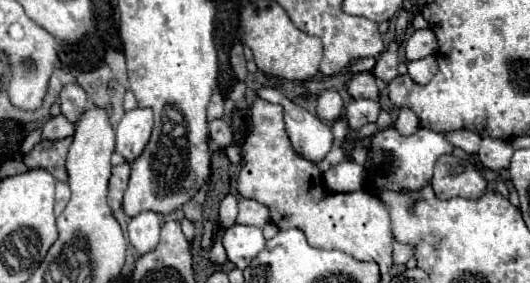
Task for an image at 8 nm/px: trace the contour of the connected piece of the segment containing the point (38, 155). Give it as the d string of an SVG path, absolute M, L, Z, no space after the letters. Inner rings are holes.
M71 138L61 140L41 140L29 154L23 156L23 162L27 168L47 168L57 180L67 180L65 170L65 158L67 148L71 144Z

